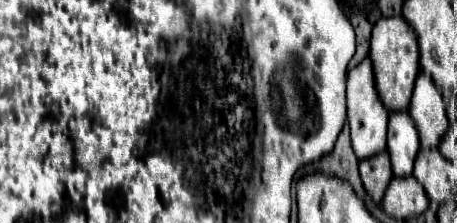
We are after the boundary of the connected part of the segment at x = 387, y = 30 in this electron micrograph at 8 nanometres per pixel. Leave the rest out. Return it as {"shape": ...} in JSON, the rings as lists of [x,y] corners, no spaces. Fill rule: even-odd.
{"shape":[[[402,17],[380,19],[380,23],[376,23],[376,27],[372,29],[372,41],[370,41],[370,61],[374,71],[374,85],[386,111],[390,113],[406,111],[410,105],[418,71],[420,71],[420,63],[418,63],[416,35]]]}

